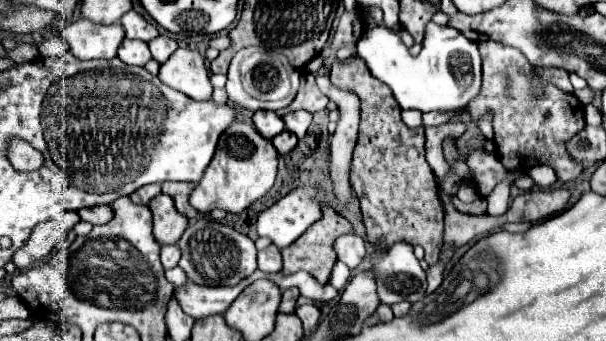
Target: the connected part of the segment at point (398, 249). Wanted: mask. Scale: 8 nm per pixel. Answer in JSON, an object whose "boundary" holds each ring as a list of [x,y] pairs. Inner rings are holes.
{"boundary":[[[407,242],[393,244],[373,262],[373,268],[377,276],[379,300],[383,304],[391,306],[403,300],[417,302],[425,296],[425,270],[419,266],[413,248]]]}

